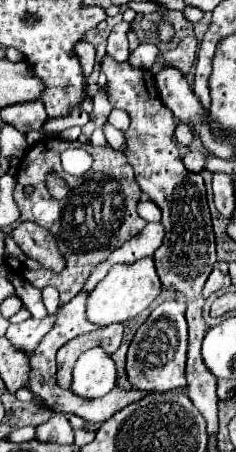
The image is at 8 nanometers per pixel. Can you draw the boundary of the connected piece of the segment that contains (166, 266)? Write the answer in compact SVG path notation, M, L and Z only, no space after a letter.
M104 56L100 62L100 72L106 74L108 78L108 102L112 104L112 108L120 108L126 110L130 116L130 128L126 130L126 144L128 150L124 152L128 158L128 164L134 168L134 176L138 180L138 186L142 188L142 192L150 194L150 200L162 210L162 226L164 226L164 242L162 246L154 252L154 264L156 264L156 272L158 278L162 282L164 288L170 288L178 294L184 296L186 300L186 322L188 322L188 360L186 360L186 380L188 380L188 396L194 402L194 406L202 412L204 420L206 420L206 430L210 436L218 434L218 396L216 396L216 376L206 368L202 356L200 356L200 346L206 334L206 322L202 318L202 308L204 308L204 298L202 298L202 288L204 282L208 280L214 264L216 264L216 248L214 248L214 232L212 232L212 220L210 220L210 210L208 210L208 202L206 202L206 188L204 188L204 180L200 174L192 174L184 168L180 152L176 142L172 140L174 136L174 116L172 112L162 104L158 90L156 90L156 82L154 82L154 74L150 70L144 68L132 68L128 62L118 64L112 56Z

